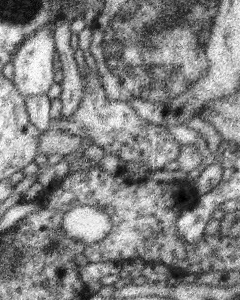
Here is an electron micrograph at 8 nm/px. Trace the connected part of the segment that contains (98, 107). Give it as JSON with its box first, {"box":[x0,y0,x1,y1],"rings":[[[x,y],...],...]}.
{"box":[54,67,182,171],"rings":[[[87,67],[87,72],[84,74],[86,78],[82,82],[85,82],[85,91],[79,107],[75,109],[73,115],[56,119],[54,128],[65,131],[71,136],[89,138],[93,141],[93,145],[101,147],[105,153],[111,152],[112,155],[117,155],[124,164],[131,161],[145,161],[150,170],[155,171],[163,169],[167,162],[177,160],[182,146],[169,134],[167,127],[155,126],[141,118],[127,101],[109,100],[97,72],[91,72]]]}

